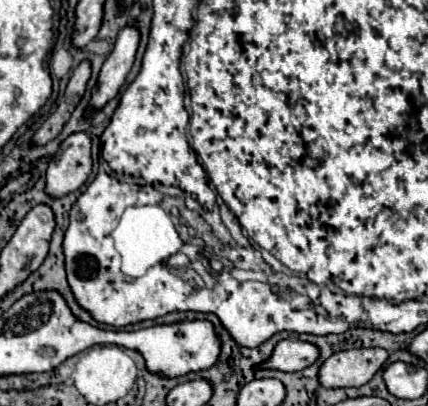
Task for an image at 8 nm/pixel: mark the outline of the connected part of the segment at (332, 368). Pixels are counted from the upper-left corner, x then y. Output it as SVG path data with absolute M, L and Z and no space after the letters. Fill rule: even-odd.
M384 349L338 351L320 365L318 383L326 389L360 387L374 377L386 357L388 353Z

